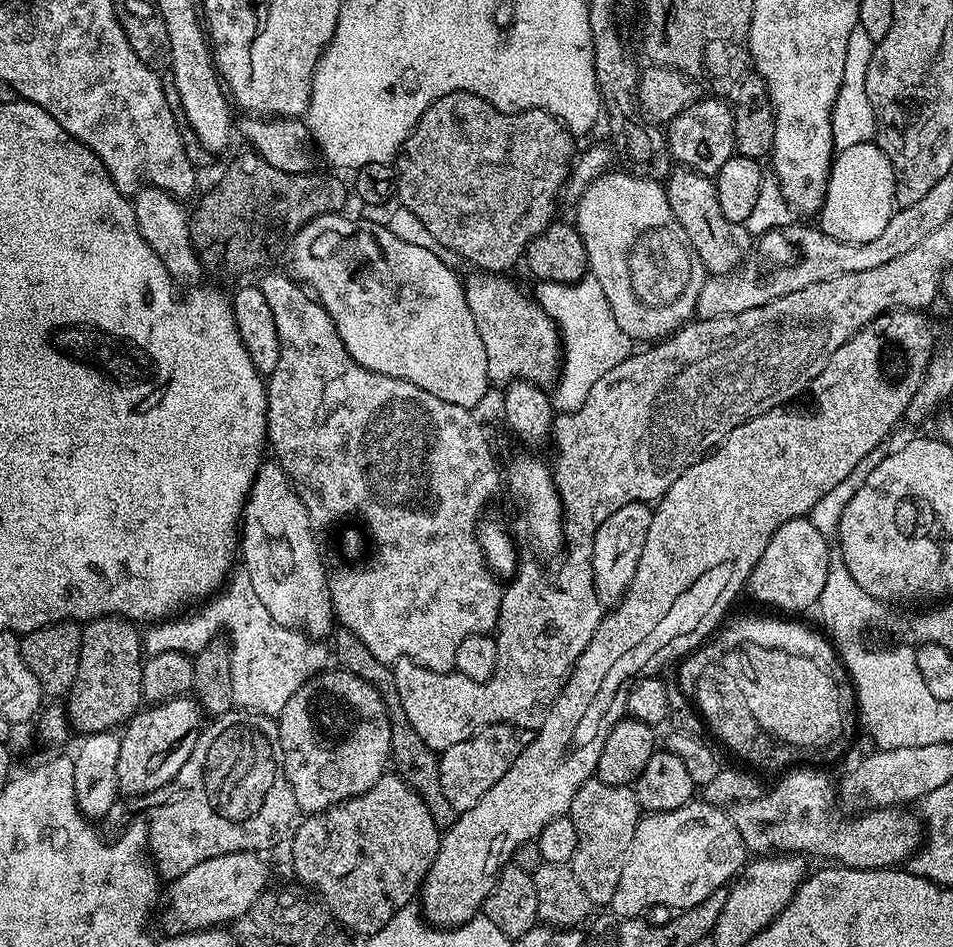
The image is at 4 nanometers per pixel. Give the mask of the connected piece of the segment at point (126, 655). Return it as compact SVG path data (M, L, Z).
M100 616L82 628L78 674L66 696L68 721L80 734L107 732L128 723L142 707L142 632L123 616Z

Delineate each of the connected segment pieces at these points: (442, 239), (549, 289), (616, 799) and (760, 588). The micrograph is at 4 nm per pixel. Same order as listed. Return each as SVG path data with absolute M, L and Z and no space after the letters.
M451 92L442 98L438 98L422 114L422 118L416 123L416 128L406 138L402 154L394 161L396 169L396 196L401 205L410 210L426 226L436 240L441 249L449 248L456 256L461 256L464 260L469 260L472 264L477 264L477 269L488 274L504 274L507 268L512 268L515 264L521 263L528 243L542 230L546 230L548 225L553 223L556 212L556 199L565 187L568 173L571 169L574 157L578 148L572 145L573 133L569 132L555 116L549 112L543 112L541 108L531 108L525 112L499 112L490 102L486 102L480 96L475 96L469 92Z
M586 274L582 279L574 284L550 284L547 282L539 285L540 289L534 292L534 299L543 308L544 312L554 321L560 330L562 341L562 363L560 365L560 375L555 381L554 389L551 393L552 407L557 413L573 412L586 402L586 394L606 370L614 370L618 362L622 362L628 356L633 355L634 342L614 322L614 310L610 310L610 302L606 302L606 294L602 294L602 286L590 274Z
M593 778L574 794L568 815L574 822L574 830L578 830L578 846L570 865L574 878L578 878L593 906L611 905L614 890L618 890L622 878L622 866L626 866L626 854L630 854L630 842L634 842L634 830L642 815L636 793L627 784L610 786Z
M811 519L791 520L778 526L770 542L766 542L766 550L762 558L758 558L758 566L754 566L750 574L746 585L747 595L752 595L760 604L781 608L784 614L815 609L822 594L822 586L826 586L830 559L828 544L826 537L814 530Z

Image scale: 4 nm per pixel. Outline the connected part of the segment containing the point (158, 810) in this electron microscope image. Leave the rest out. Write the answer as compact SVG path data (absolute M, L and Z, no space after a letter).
M243 710L217 716L211 723L209 728L207 725L201 731L199 742L194 746L190 758L186 758L186 766L178 770L170 783L149 792L142 800L142 804L148 807L147 851L157 873L168 882L186 874L186 870L198 866L198 862L206 862L206 858L218 858L218 854L264 850L275 838L276 831L288 823L291 825L298 816L294 790L290 790L283 763L278 759L279 723L260 712Z

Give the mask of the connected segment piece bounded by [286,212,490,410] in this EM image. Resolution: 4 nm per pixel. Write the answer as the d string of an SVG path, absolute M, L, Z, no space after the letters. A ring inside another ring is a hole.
M327 212L324 216L315 216L309 224L302 226L298 234L293 236L292 243L286 252L286 261L292 269L291 275L300 284L309 283L320 292L320 303L330 314L330 318L336 324L338 334L344 343L344 349L366 370L374 370L378 374L386 374L390 378L402 378L406 382L414 382L426 394L434 394L434 398L442 398L442 402L454 402L454 406L462 406L469 410L475 409L475 404L487 394L490 389L488 379L488 367L486 366L486 348L482 346L482 338L478 334L478 326L474 322L474 314L470 314L470 308L466 302L464 285L461 277L456 277L456 272L439 256L439 251L426 246L414 246L413 243L402 242L397 235L392 234L385 225L371 224L370 221L357 219L354 221L348 214Z

